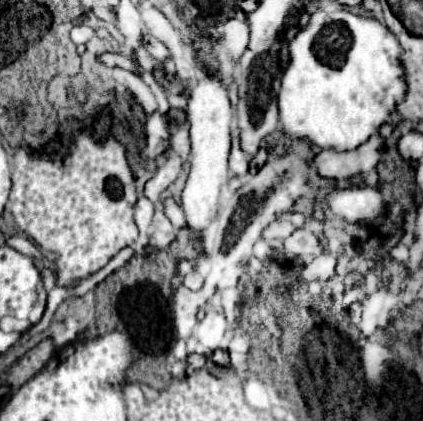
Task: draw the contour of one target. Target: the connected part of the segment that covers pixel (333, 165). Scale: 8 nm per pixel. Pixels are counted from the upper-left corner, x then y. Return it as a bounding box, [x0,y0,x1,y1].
[314,133,382,179]

